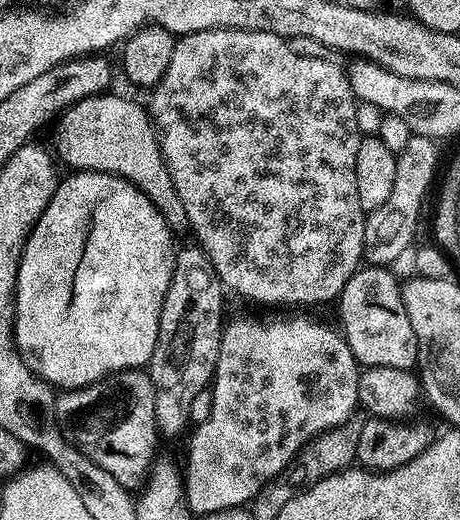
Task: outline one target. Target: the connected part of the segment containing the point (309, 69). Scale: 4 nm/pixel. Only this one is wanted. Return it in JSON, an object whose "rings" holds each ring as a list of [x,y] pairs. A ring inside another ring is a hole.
{"rings":[[[215,29],[214,31],[200,31],[190,35],[182,35],[173,44],[171,61],[167,65],[167,73],[152,88],[153,100],[147,103],[147,110],[153,121],[153,130],[157,132],[157,144],[161,150],[161,157],[165,160],[165,168],[171,173],[171,181],[175,185],[175,193],[179,193],[179,201],[183,201],[183,210],[187,213],[189,229],[196,246],[204,251],[213,266],[213,272],[226,288],[229,287],[237,295],[242,295],[245,299],[254,299],[257,303],[329,303],[338,298],[341,290],[347,285],[347,281],[357,272],[363,263],[363,252],[365,250],[365,221],[367,213],[359,205],[359,189],[355,189],[355,153],[359,153],[359,145],[363,138],[363,131],[357,128],[357,107],[358,100],[353,98],[353,90],[349,85],[349,78],[344,70],[341,71],[333,64],[332,58],[315,59],[313,57],[303,57],[291,49],[288,41],[280,35],[270,31],[232,31],[231,29]]]}

